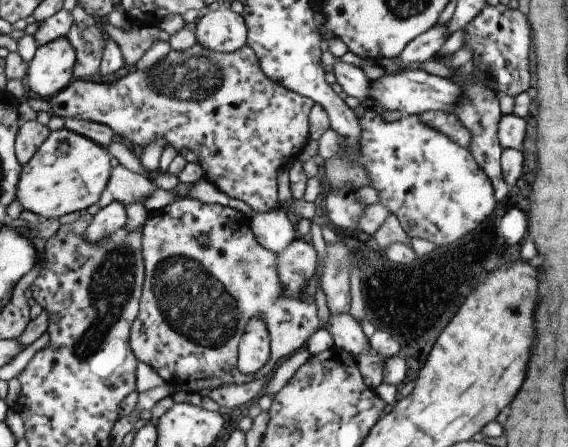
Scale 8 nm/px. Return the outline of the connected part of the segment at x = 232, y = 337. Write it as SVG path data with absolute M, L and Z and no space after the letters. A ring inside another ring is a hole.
M183 198L174 200L165 207L160 207L159 209L148 212L146 221L144 221L144 224L141 226L140 249L142 253L144 278L139 296L138 315L136 315L136 319L132 321L132 325L130 325L128 347L130 347L130 352L134 355L137 362L150 365L150 369L154 369L154 371L160 375L163 382L170 385L175 390L192 391L201 394L218 387L223 387L224 385L243 385L244 383L248 383L248 381L262 379L262 377L266 377L266 375L271 375L273 370L281 364L284 359L294 354L300 347L305 346L308 337L310 337L318 327L322 327L316 316L316 301L314 301L314 293L316 293L316 289L318 289L317 275L315 274L314 277L310 277L310 279L306 281L306 287L302 287L296 295L286 295L286 287L282 287L282 283L280 283L280 279L278 279L276 269L277 255L263 249L256 243L249 224L249 217L243 216L230 207L222 207L216 204L202 205L202 203L196 201L196 199ZM200 235L205 235L207 242L199 243L198 237ZM252 315L262 315L267 323L271 323L271 355L268 361L266 361L266 364L259 371L256 371L253 375L242 375L237 369L237 346L242 331L244 330L244 325L248 323L248 319L250 319Z

